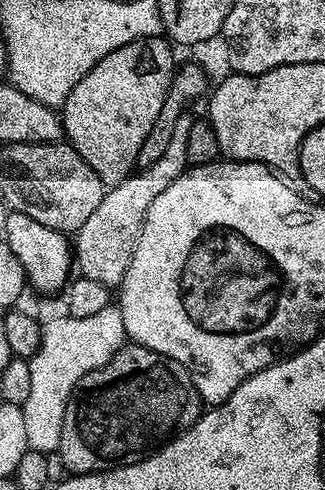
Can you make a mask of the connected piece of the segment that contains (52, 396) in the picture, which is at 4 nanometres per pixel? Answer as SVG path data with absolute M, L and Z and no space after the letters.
M110 304L104 310L89 315L87 319L61 315L53 321L43 322L42 343L36 354L28 361L30 396L26 398L26 403L22 406L26 421L26 443L29 450L47 455L55 454L59 450L62 443L62 419L66 419L66 407L78 383L86 375L90 375L90 371L98 371L98 367L110 363L114 354L124 348L127 337L126 323L122 323L122 311L115 304Z

